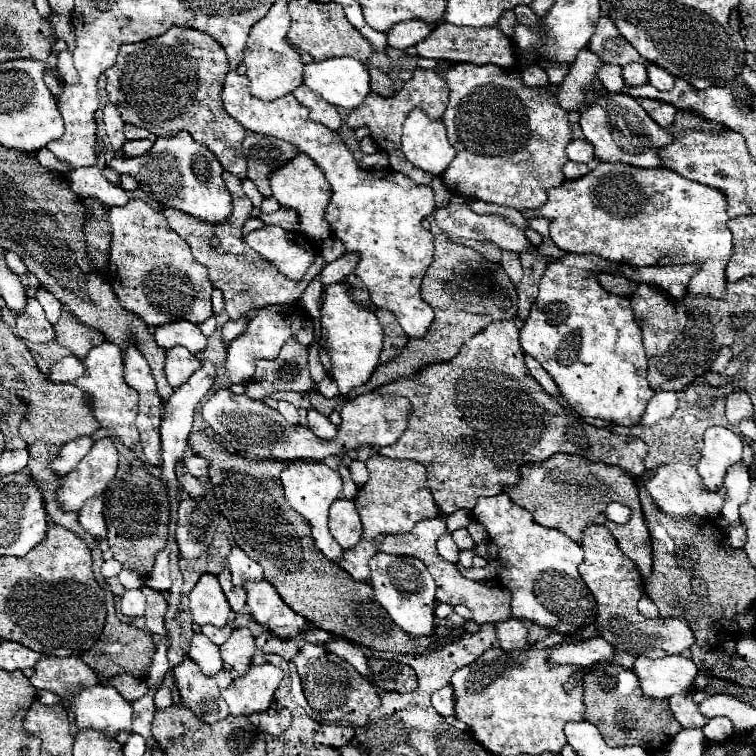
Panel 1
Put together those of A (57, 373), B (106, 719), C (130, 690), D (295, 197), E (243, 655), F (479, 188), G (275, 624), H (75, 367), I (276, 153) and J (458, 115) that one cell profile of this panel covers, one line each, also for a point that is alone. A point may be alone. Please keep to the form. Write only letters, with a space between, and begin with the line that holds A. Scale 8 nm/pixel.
A H
B
C
D
E
F J
G
I

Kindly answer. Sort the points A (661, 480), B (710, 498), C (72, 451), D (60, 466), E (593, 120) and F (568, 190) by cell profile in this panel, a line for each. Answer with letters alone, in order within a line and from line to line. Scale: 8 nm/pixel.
A B
C D
E
F

